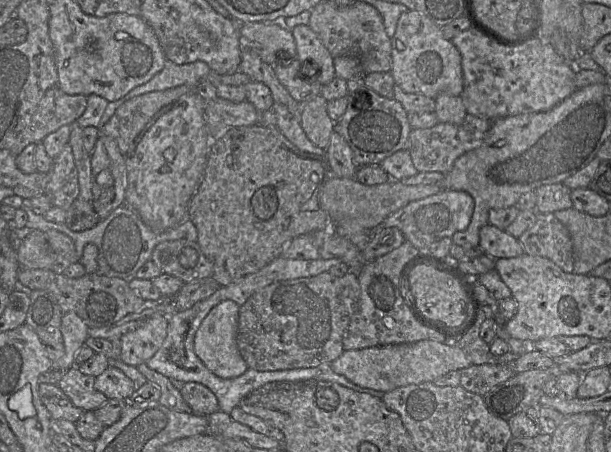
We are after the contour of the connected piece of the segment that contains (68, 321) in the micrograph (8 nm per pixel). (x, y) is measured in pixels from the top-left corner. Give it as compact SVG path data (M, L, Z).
M74 312L64 313L60 330L64 340L65 354L59 360L59 371L75 365L75 356L88 337L88 325Z

